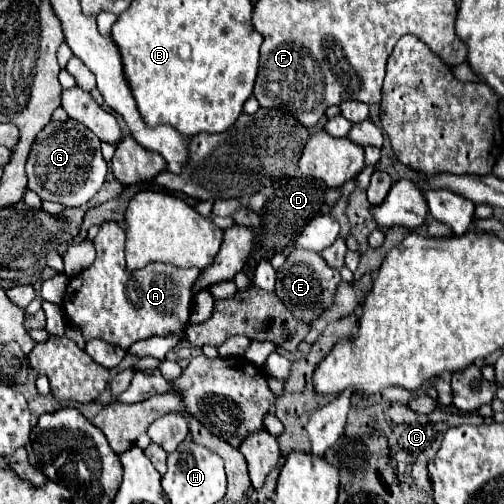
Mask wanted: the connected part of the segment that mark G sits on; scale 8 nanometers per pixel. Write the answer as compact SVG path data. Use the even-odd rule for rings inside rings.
M75 120L49 122L33 142L27 160L27 176L29 176L27 186L33 192L37 192L43 200L51 202L61 200L61 204L65 206L81 206L89 202L103 186L107 170L109 166L101 154L101 140L95 134L91 134L87 126Z

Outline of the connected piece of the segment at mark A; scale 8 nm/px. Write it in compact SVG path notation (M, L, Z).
M105 222L101 224L97 236L95 236L95 248L97 258L91 264L91 268L83 270L79 276L71 278L67 286L67 294L63 300L63 310L73 326L77 326L85 340L99 338L103 342L109 342L113 346L121 346L127 350L133 342L151 338L151 336L181 336L189 326L191 316L191 304L193 304L193 284L197 282L201 270L199 268L177 268L163 262L147 264L141 270L129 270L125 264L125 230L117 222Z

